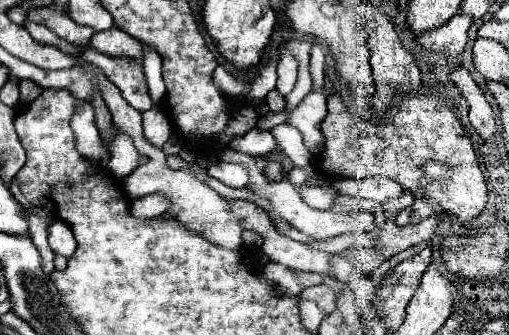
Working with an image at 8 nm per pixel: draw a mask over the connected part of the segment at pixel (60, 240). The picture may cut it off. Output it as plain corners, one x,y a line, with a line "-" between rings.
53,220
49,224
49,246
53,248
55,254
61,254
65,258
73,256
77,242
73,238
71,228
63,220

